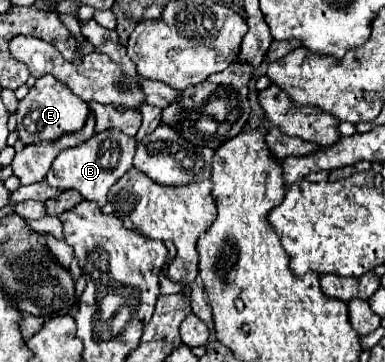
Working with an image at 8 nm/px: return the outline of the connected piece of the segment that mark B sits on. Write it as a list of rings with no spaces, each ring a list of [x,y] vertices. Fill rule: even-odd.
[[[106,129],[106,131],[96,133],[94,137],[90,137],[86,143],[62,151],[54,159],[46,179],[48,179],[50,187],[56,187],[60,191],[78,189],[84,195],[84,199],[96,201],[98,207],[104,207],[110,187],[124,173],[128,173],[132,169],[134,151],[136,151],[136,141],[132,137],[124,135],[120,129]]]

